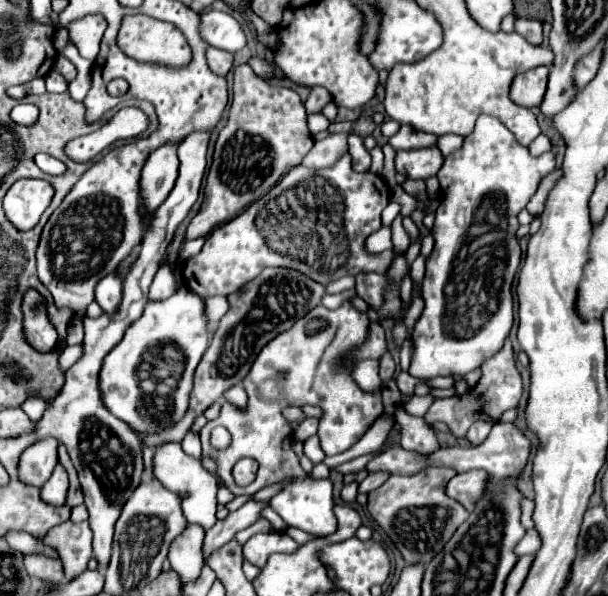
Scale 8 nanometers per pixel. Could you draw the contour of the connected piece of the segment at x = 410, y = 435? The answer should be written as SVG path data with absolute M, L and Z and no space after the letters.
M400 406L396 410L396 420L402 426L402 448L404 450L414 450L422 456L428 456L440 447L434 436L434 428L428 426L424 420L408 416Z

